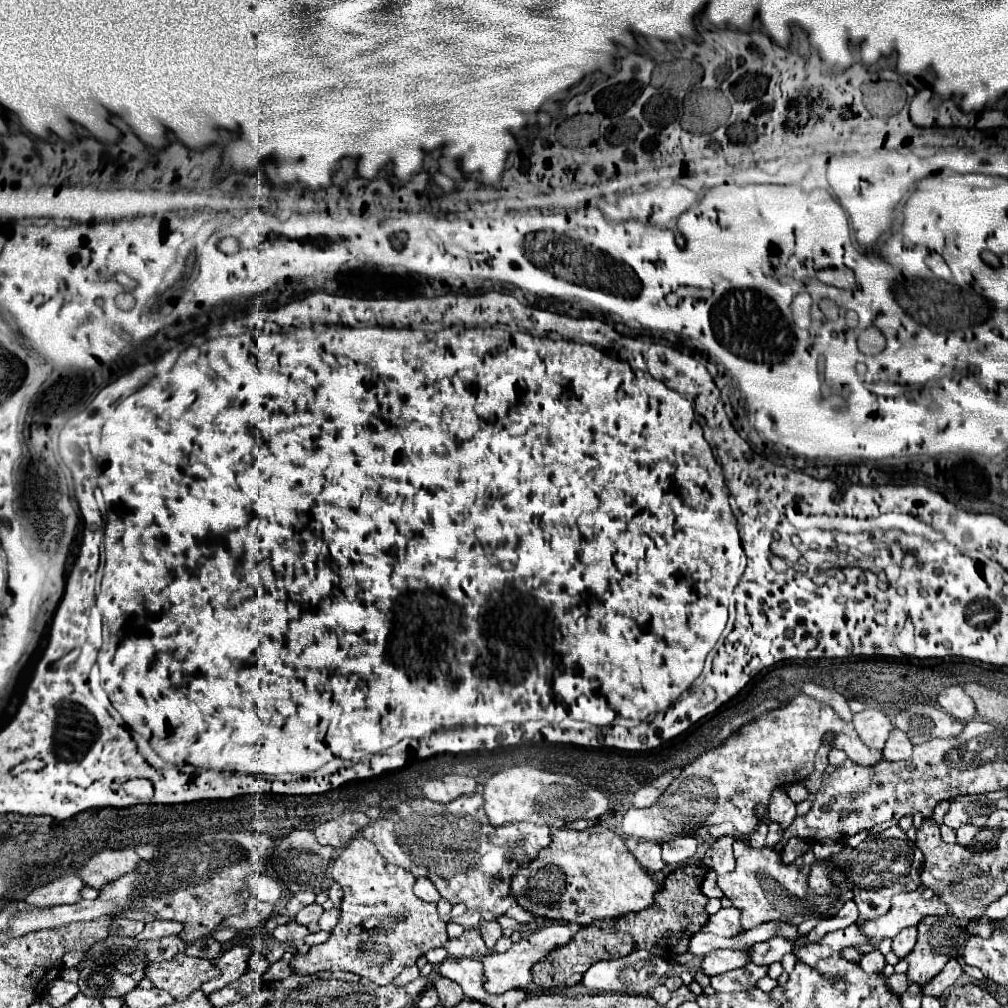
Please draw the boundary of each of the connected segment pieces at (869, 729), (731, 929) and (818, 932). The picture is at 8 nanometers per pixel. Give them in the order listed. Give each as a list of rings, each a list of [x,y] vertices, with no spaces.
[[[865,709],[855,715],[855,731],[859,733],[861,741],[871,749],[883,749],[883,743],[887,741],[891,727],[891,719],[881,711]]]
[[[737,907],[721,909],[719,913],[711,915],[707,925],[703,927],[703,931],[711,931],[711,933],[723,935],[723,937],[739,935],[739,931],[743,931],[743,927],[739,927],[739,911],[737,911]]]
[[[845,901],[843,907],[839,909],[839,913],[837,913],[835,917],[821,921],[809,935],[801,937],[795,945],[797,945],[797,947],[803,947],[803,945],[809,945],[809,943],[815,943],[815,941],[819,941],[825,933],[835,931],[835,929],[845,929],[845,927],[853,925],[857,919],[859,919],[859,911],[857,911],[855,901]]]

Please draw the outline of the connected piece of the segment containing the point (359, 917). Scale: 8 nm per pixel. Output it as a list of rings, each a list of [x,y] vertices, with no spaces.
[[[355,837],[333,861],[333,879],[343,887],[341,921],[323,945],[311,947],[307,955],[295,955],[289,967],[297,975],[321,971],[349,971],[377,985],[389,985],[405,967],[429,949],[447,943],[447,923],[441,921],[435,903],[427,903],[413,893],[415,877],[403,867],[383,863],[375,845]]]

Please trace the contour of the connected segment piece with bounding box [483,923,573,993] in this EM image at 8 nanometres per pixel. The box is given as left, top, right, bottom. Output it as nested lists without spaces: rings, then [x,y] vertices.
[[[551,923],[549,927],[543,927],[537,933],[529,933],[521,941],[513,943],[513,947],[505,953],[491,953],[487,959],[483,959],[485,965],[485,989],[491,993],[505,993],[509,989],[525,989],[531,985],[531,967],[539,963],[539,959],[547,957],[551,951],[567,945],[573,939],[573,931],[565,923]]]

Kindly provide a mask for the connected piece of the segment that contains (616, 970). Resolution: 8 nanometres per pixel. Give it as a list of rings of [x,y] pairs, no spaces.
[[[633,951],[625,957],[595,963],[583,977],[583,985],[591,993],[629,993],[629,995],[651,995],[651,991],[661,983],[669,973],[669,961],[653,955],[649,951]]]

